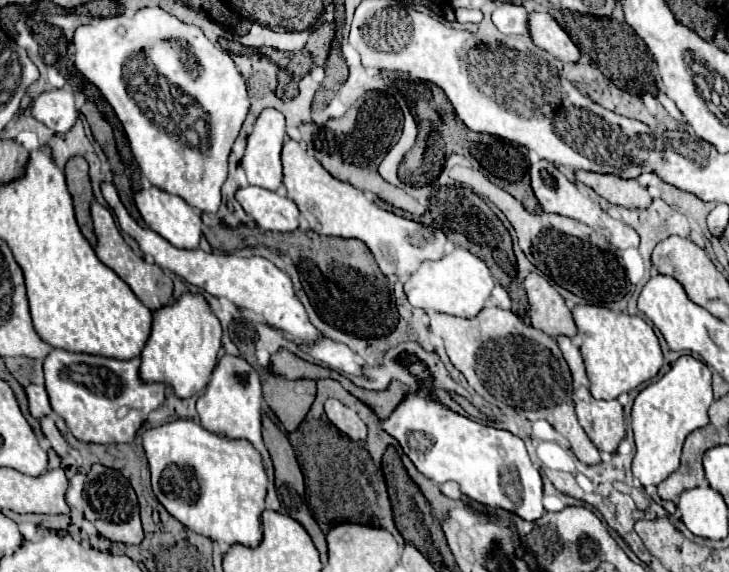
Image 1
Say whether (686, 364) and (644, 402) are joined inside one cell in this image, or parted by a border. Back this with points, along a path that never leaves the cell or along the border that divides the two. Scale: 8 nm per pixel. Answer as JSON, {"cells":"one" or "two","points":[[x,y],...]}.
{"cells":"one","points":[[669,390]]}

